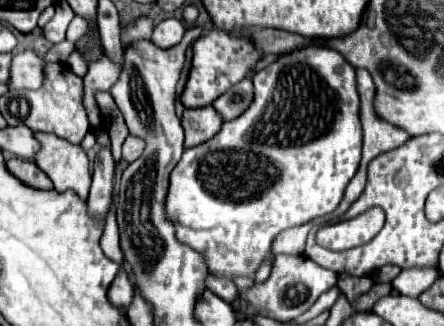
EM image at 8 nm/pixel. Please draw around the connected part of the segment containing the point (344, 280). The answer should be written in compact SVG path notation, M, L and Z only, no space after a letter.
M346 273L344 275L338 275L338 287L346 295L346 299L350 299L350 301L354 301L362 293L370 291L372 285L374 285L374 281L370 277L350 277Z

